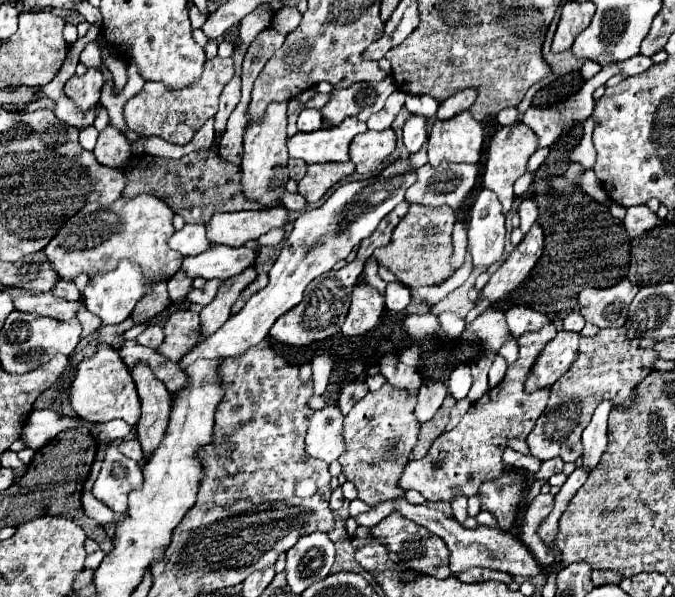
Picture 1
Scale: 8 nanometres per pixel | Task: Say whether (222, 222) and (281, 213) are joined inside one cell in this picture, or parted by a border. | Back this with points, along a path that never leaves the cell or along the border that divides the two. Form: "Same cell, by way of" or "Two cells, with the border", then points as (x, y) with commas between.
Same cell, by way of (240, 225)

